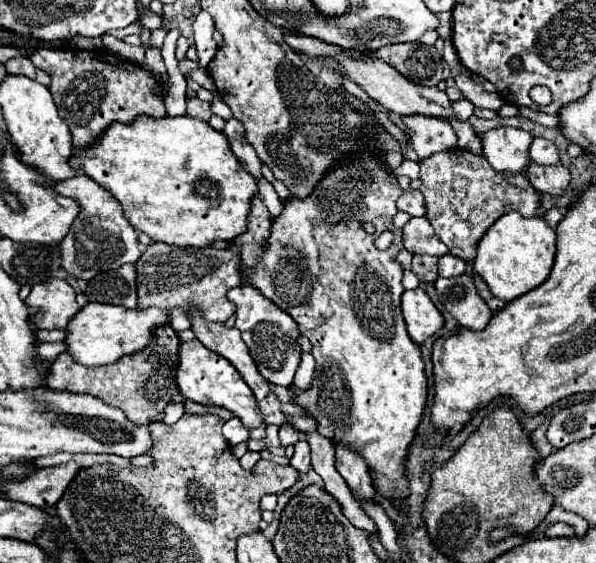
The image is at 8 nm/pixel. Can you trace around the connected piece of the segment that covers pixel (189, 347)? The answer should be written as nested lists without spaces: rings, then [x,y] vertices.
[[[198,339],[186,341],[182,345],[182,365],[180,365],[180,389],[182,395],[190,401],[196,401],[200,405],[218,405],[228,411],[232,411],[246,429],[258,429],[264,423],[264,415],[258,407],[256,397],[252,395],[250,387],[244,383],[244,379],[230,367],[230,361],[222,359],[220,355],[214,355],[214,351],[202,347]]]

